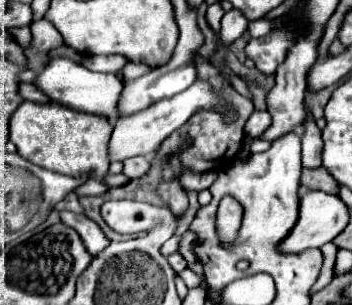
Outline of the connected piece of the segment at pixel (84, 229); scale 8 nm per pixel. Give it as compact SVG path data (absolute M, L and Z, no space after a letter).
M60 211L60 219L82 237L82 241L84 241L84 245L86 245L90 255L96 257L104 247L110 245L110 241L104 237L102 229L92 219L88 219L86 215L70 213L70 211Z

